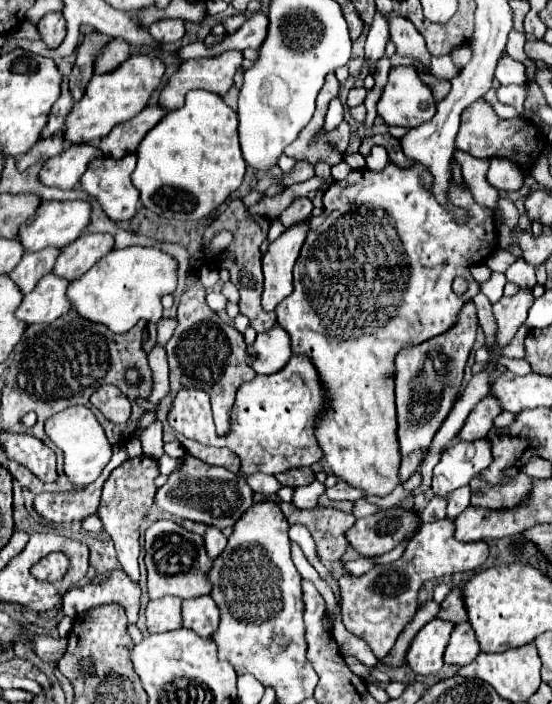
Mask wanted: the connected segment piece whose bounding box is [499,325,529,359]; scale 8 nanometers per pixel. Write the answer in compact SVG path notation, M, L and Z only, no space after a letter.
M521 325L521 327L519 327L519 331L515 333L515 337L511 339L511 343L499 349L501 357L509 357L509 359L524 359L525 357L524 341L528 332L529 329L525 327L525 325Z

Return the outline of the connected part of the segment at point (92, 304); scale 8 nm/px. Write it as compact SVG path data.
M125 247L113 249L99 259L83 277L75 279L67 297L71 307L83 319L101 323L113 333L127 333L139 319L157 323L161 319L161 297L177 287L177 261L155 247Z

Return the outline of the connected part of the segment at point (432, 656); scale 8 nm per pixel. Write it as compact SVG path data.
M433 619L427 623L411 643L407 653L407 665L417 675L435 675L443 667L443 651L447 647L453 623Z

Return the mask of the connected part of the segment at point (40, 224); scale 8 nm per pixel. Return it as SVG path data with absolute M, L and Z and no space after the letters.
M43 201L33 219L19 227L19 241L25 251L41 251L45 247L65 247L75 241L87 227L91 217L91 203L87 201Z

